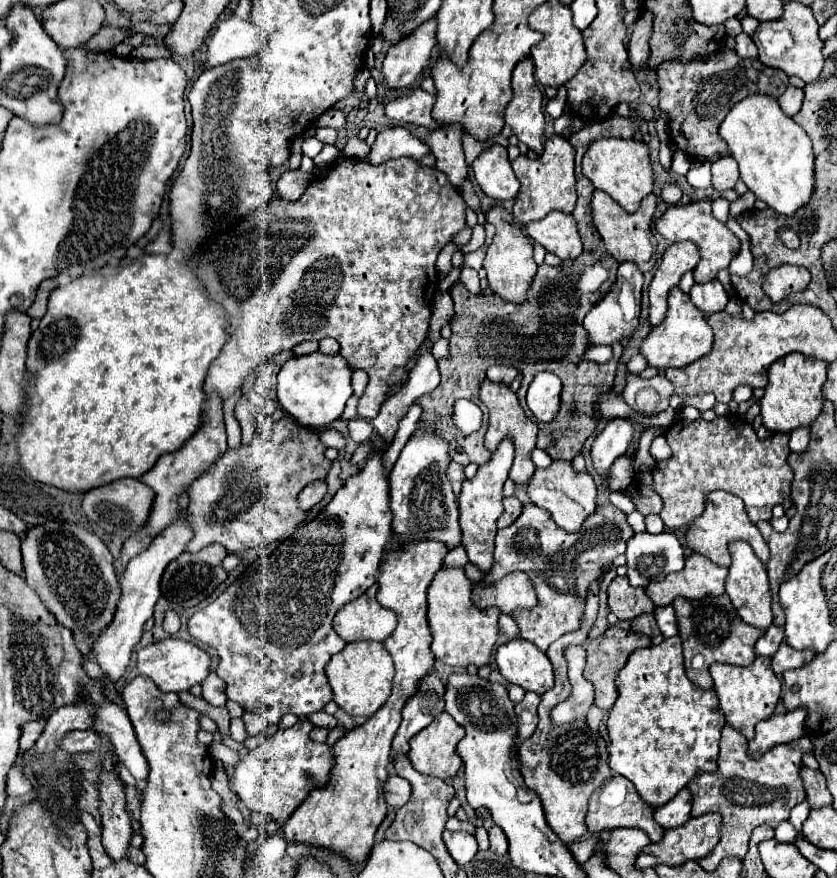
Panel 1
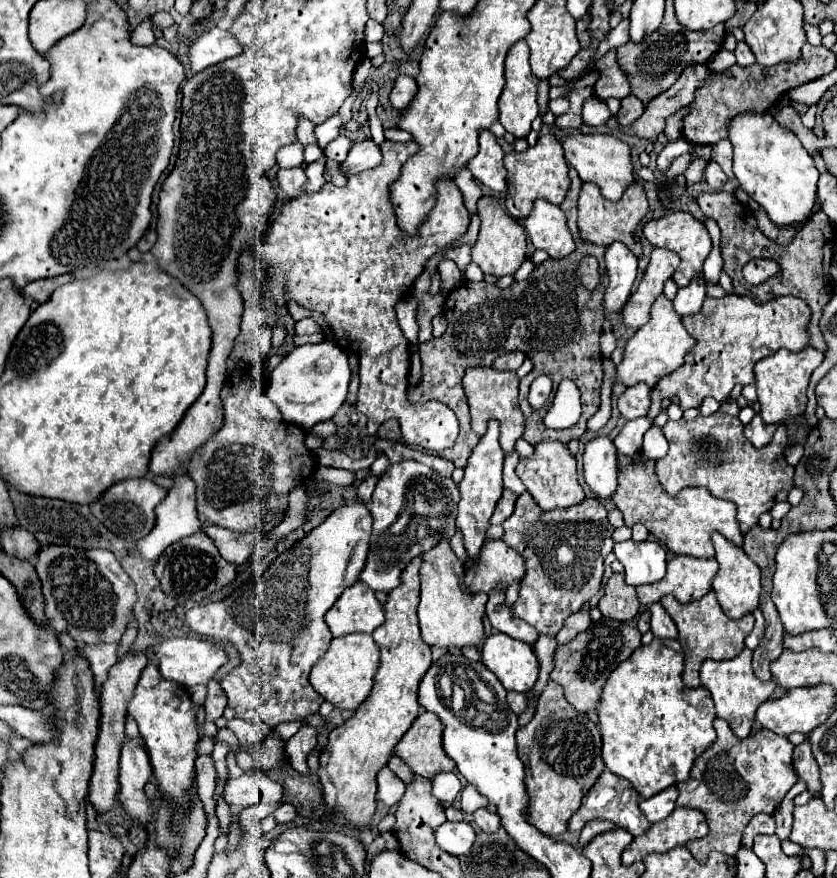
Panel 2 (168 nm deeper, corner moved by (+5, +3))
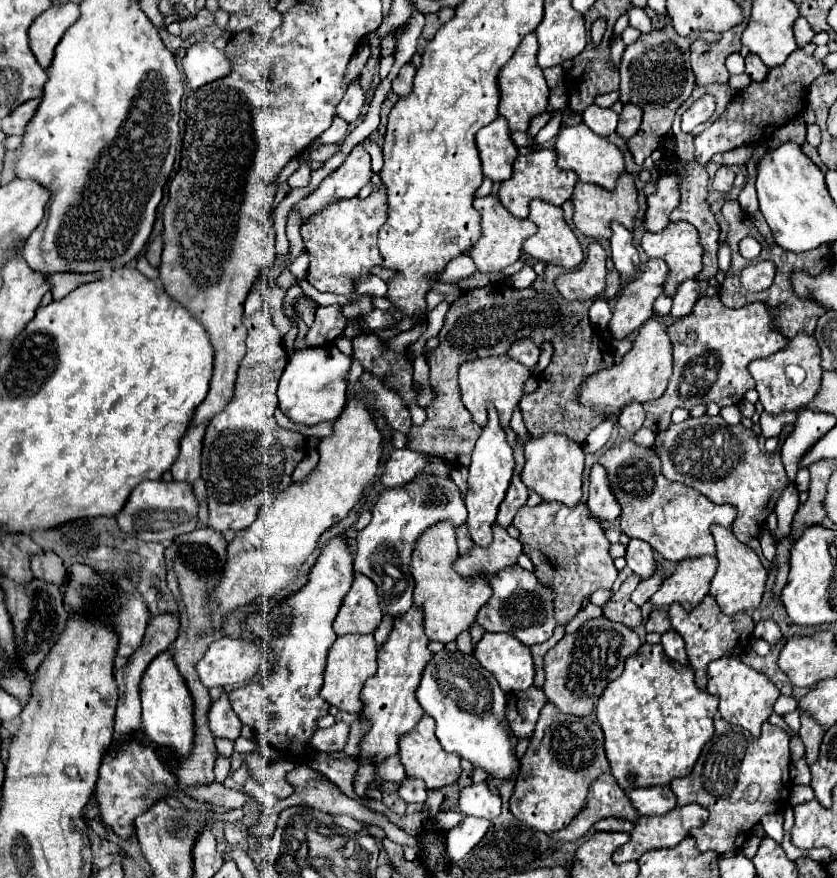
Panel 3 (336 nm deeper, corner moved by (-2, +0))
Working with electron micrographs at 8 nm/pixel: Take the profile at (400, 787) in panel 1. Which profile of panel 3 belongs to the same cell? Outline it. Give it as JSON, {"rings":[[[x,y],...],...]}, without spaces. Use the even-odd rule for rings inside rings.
{"rings":[[[388,756],[384,760],[378,760],[376,764],[376,774],[380,780],[390,780],[390,782],[402,782],[406,778],[404,766],[400,764],[400,756]]]}

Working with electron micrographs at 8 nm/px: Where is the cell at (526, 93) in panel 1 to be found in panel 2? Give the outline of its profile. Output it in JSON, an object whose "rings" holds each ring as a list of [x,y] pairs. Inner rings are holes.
{"rings":[[[519,41],[511,47],[507,61],[505,61],[505,89],[503,95],[499,99],[499,123],[515,135],[515,139],[525,139],[531,131],[531,123],[533,119],[539,115],[539,107],[537,107],[537,83],[539,79],[535,79],[535,75],[531,75],[531,67],[529,67],[529,47],[525,45],[525,41]]]}

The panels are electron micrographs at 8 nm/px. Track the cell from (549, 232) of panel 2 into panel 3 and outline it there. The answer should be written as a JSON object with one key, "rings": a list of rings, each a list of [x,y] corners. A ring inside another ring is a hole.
{"rings":[[[544,200],[530,202],[530,216],[538,232],[524,240],[524,254],[546,264],[558,264],[568,270],[582,262],[582,248],[570,226],[564,222],[562,208]]]}

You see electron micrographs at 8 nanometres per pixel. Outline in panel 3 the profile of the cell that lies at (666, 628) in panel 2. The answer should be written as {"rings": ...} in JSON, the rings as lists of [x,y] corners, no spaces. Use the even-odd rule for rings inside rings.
{"rings":[[[668,630],[666,634],[662,634],[662,646],[664,646],[664,652],[668,654],[668,658],[672,658],[674,662],[680,662],[682,666],[688,664],[688,656],[686,656],[686,650],[684,650],[684,640],[678,636],[678,632]]]}

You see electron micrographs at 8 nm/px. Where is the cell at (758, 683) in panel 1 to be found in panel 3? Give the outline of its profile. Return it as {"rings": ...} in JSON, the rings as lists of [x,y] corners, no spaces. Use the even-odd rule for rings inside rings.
{"rings":[[[722,656],[714,662],[710,662],[706,692],[720,696],[720,714],[724,720],[746,728],[752,736],[760,734],[760,726],[774,712],[772,706],[774,706],[776,698],[780,696],[780,690],[770,682],[770,678],[766,678],[764,674],[746,666],[736,656]]]}

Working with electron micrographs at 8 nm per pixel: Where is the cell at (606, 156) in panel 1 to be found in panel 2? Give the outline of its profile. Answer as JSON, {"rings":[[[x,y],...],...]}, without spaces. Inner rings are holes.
{"rings":[[[569,135],[561,141],[565,149],[567,163],[573,165],[581,177],[581,181],[589,181],[599,185],[601,193],[609,201],[619,201],[627,187],[635,183],[633,163],[631,163],[631,147],[613,135]]]}

